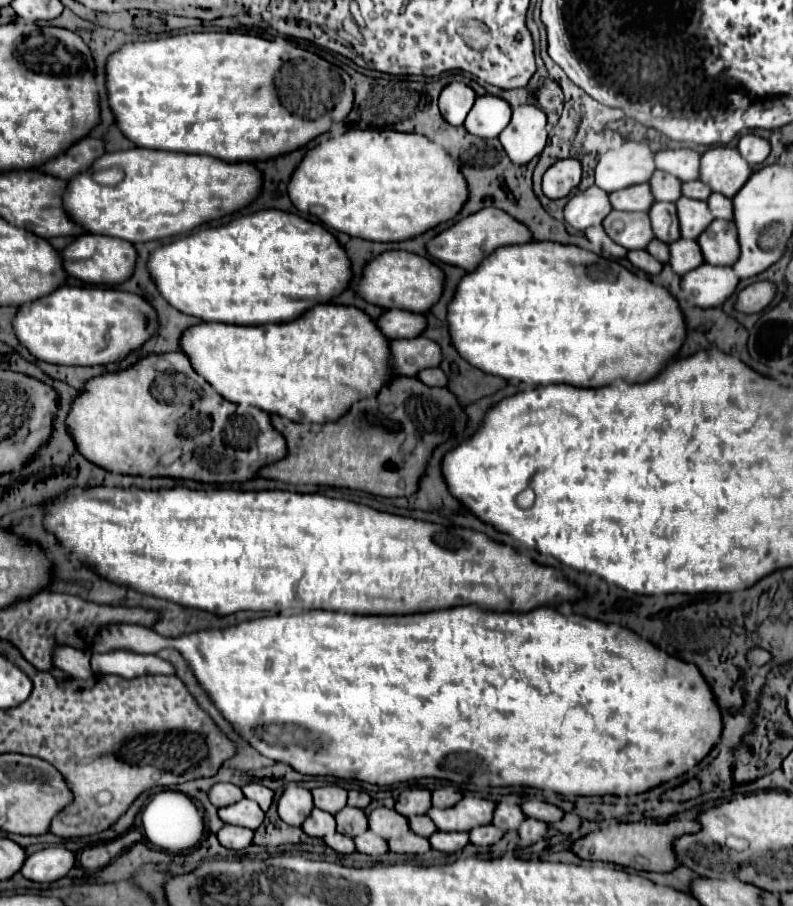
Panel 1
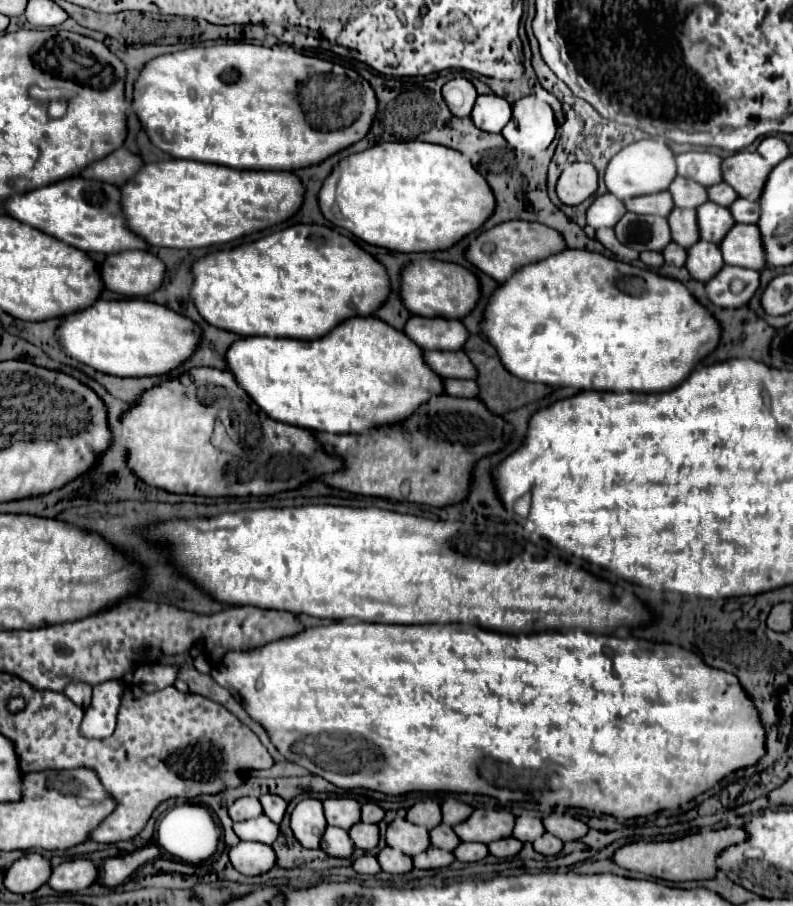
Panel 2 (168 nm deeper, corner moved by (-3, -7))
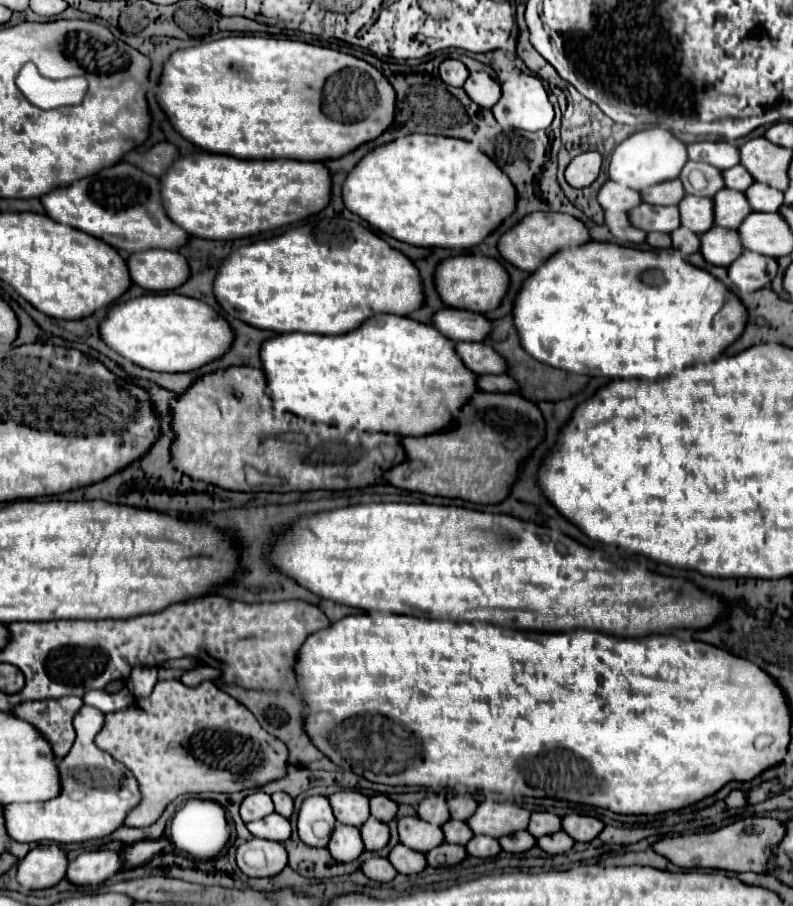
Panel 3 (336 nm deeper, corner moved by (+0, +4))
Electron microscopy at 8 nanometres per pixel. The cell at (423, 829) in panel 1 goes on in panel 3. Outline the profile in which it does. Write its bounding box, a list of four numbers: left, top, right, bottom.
[441,819,473,845]

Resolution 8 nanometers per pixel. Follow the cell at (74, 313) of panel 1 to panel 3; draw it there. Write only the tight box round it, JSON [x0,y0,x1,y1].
[99,295,233,371]

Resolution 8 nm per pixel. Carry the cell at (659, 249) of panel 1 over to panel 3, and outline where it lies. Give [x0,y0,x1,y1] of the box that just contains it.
[671,227,699,255]

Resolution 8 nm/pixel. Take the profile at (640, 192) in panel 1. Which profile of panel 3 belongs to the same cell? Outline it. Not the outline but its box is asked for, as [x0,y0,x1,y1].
[641,179,685,205]

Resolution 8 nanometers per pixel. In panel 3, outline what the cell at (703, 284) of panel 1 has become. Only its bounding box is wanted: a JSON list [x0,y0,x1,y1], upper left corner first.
[727,251,777,291]

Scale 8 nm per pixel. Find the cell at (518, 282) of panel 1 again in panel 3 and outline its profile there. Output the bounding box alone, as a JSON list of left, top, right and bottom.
[513,241,747,379]

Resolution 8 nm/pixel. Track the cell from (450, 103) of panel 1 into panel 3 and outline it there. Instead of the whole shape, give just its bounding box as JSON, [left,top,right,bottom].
[439,59,469,87]

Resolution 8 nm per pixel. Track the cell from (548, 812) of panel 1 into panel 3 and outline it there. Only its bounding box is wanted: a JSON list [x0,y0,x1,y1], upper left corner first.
[561,813,603,841]

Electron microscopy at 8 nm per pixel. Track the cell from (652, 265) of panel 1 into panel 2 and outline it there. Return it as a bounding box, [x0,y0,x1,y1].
[640,252,664,268]

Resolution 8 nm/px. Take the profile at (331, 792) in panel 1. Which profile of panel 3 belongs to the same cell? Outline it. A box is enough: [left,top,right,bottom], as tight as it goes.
[329,789,369,827]

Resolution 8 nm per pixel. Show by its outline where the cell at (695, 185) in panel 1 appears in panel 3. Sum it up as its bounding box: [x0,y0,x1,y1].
[721,165,753,191]

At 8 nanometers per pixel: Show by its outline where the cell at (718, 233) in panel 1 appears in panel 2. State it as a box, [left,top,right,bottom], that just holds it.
[720,224,766,270]

